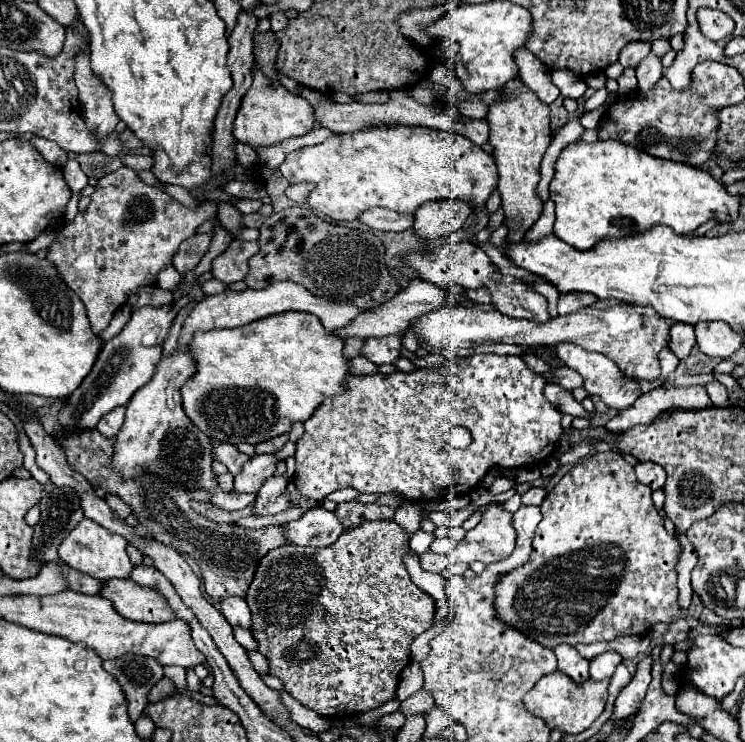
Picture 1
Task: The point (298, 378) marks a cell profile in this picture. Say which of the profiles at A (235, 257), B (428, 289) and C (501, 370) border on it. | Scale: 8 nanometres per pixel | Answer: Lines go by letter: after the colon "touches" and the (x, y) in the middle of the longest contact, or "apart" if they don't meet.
A: apart
B: touches (337, 336)
C: touches (328, 397)

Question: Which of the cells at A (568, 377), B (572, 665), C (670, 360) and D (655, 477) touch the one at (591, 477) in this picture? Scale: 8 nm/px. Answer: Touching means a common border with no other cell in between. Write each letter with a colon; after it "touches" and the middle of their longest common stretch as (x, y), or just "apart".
A: apart
B: touches (564, 642)
C: apart
D: touches (641, 482)

